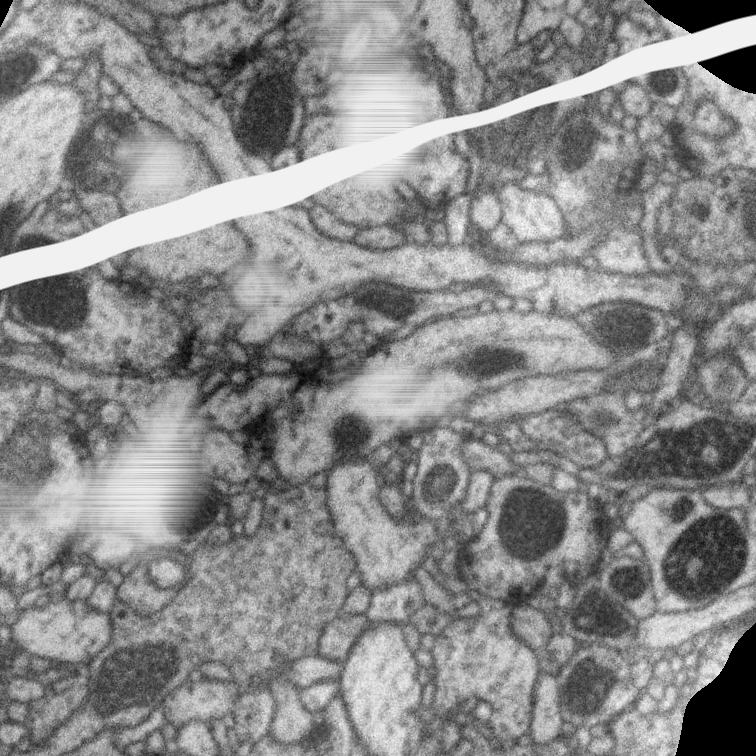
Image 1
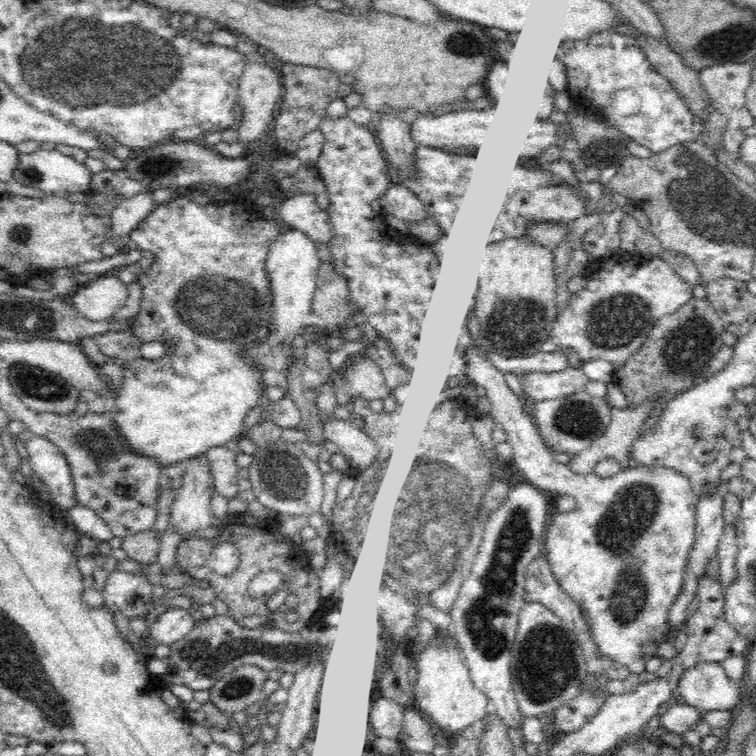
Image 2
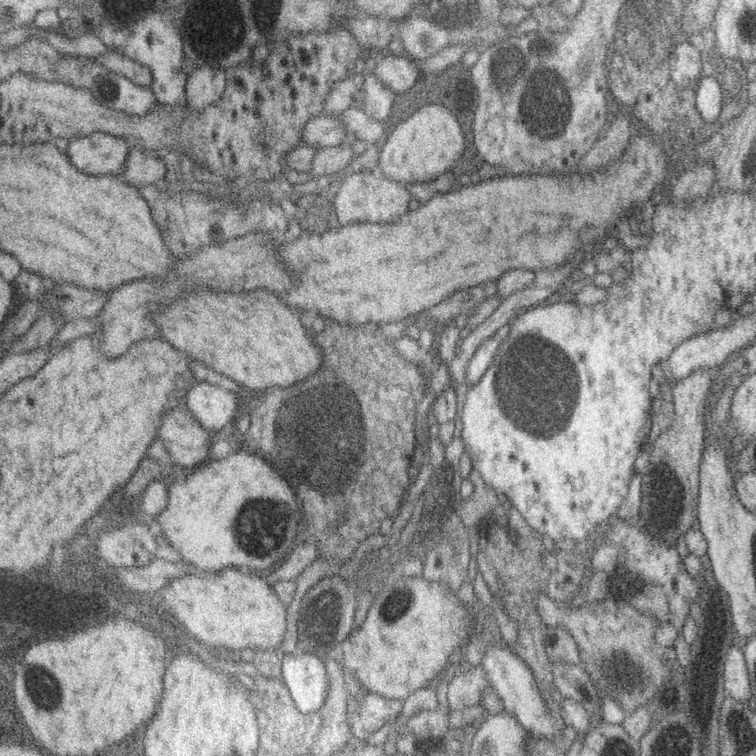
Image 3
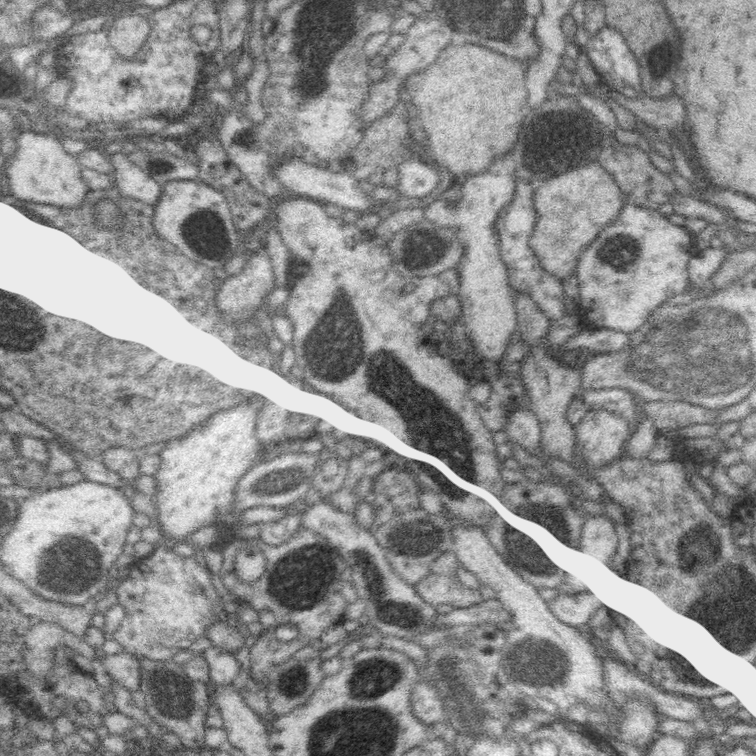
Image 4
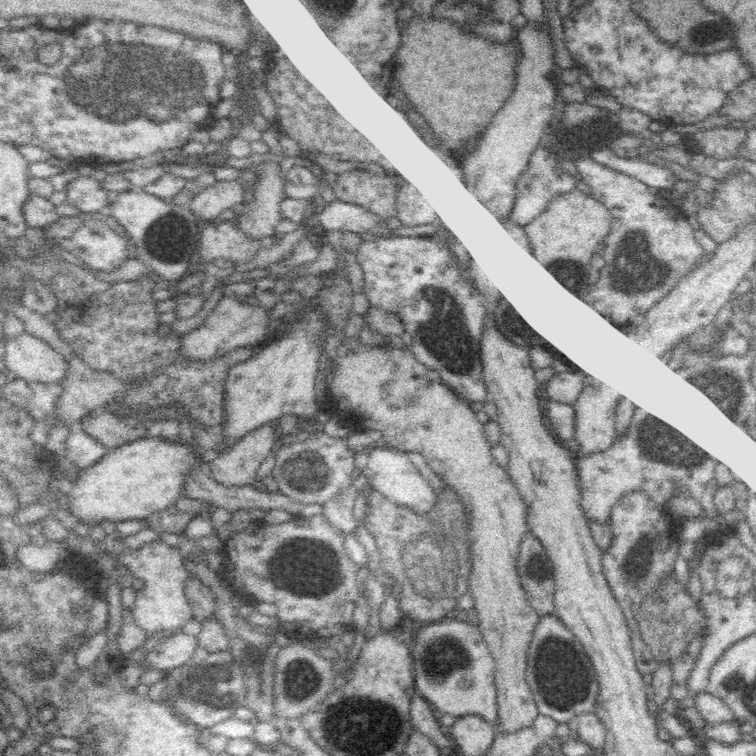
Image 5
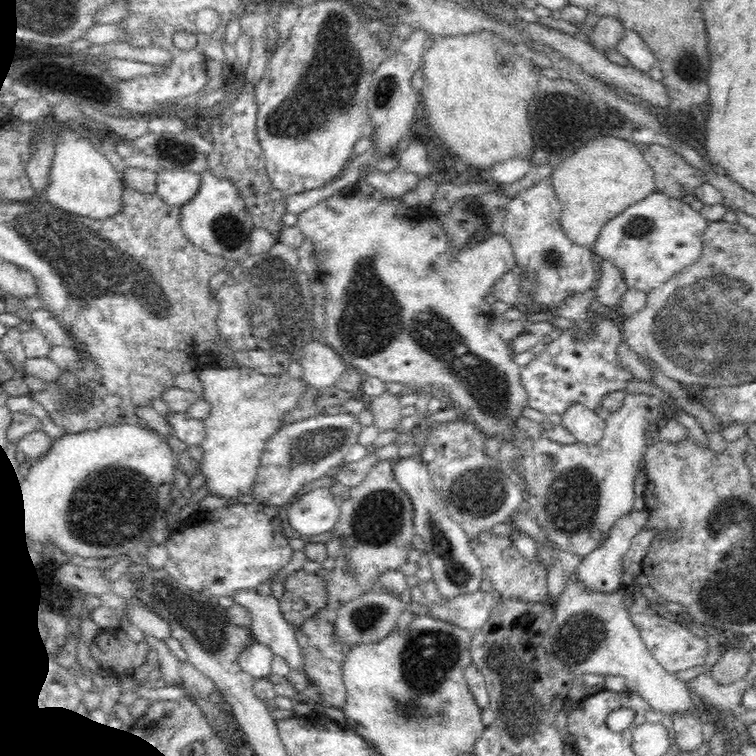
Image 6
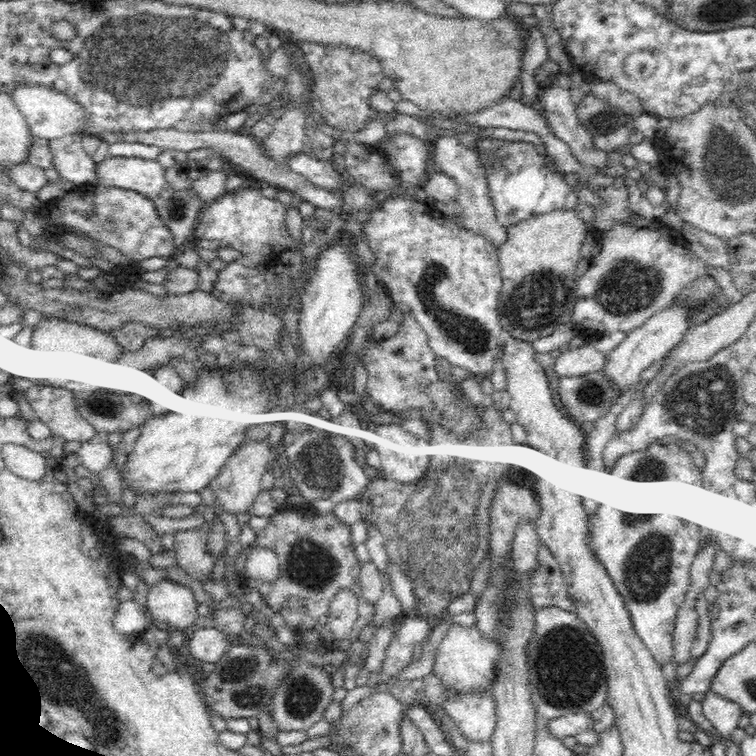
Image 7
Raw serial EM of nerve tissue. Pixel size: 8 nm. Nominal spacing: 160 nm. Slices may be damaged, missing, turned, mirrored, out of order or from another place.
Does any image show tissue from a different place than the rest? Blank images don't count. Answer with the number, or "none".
3

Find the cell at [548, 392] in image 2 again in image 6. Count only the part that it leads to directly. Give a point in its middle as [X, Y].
[728, 318]

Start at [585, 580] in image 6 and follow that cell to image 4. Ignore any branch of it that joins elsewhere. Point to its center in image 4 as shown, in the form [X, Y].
[599, 544]

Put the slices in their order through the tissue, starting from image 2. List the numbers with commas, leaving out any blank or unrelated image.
2, 7, 5, 1, 4, 6

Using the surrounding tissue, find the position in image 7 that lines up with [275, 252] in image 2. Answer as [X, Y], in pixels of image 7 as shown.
[334, 238]

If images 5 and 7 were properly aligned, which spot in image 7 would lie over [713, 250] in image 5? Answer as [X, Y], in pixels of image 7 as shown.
[694, 261]

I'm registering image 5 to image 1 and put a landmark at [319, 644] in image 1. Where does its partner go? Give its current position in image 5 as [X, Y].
[114, 422]

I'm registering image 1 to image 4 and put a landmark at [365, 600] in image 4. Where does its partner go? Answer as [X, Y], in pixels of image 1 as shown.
[591, 486]

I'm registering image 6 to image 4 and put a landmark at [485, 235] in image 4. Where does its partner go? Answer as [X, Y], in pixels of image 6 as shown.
[515, 213]

